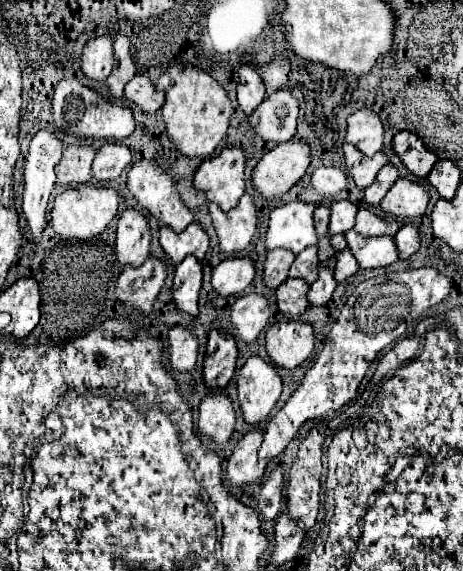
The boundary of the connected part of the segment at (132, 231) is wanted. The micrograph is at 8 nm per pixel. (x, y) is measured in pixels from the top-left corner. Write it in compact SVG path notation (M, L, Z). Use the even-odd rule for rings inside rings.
M126 207L118 219L116 231L116 257L120 267L140 267L148 259L150 251L150 229L144 215L136 209Z

